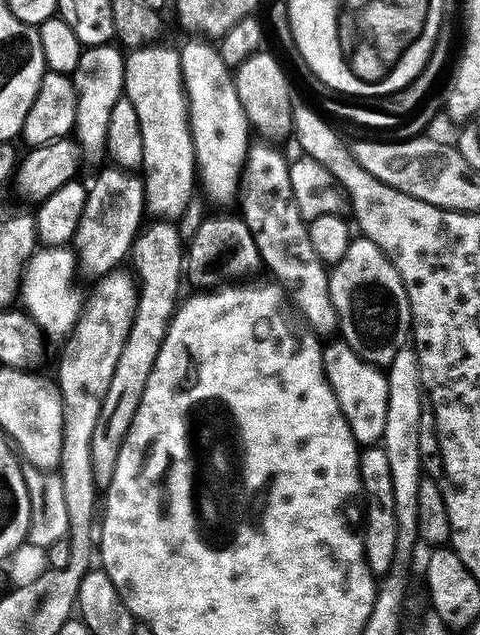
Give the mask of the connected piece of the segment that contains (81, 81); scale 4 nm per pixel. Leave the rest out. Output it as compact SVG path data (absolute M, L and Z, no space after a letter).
M106 44L82 49L79 64L71 75L77 93L77 115L73 124L75 135L77 134L75 142L89 162L97 162L106 157L107 120L111 120L111 108L115 108L125 89L125 54L115 47L117 46Z

